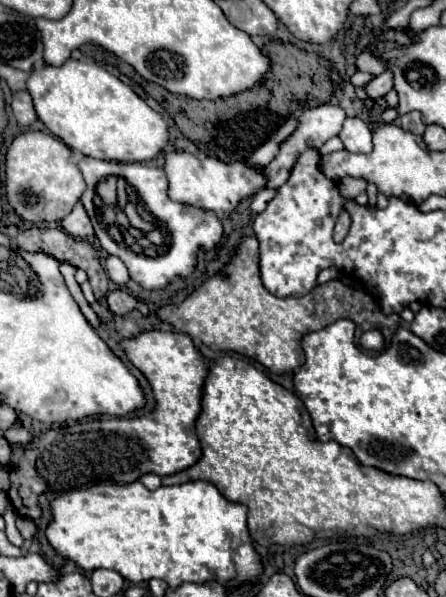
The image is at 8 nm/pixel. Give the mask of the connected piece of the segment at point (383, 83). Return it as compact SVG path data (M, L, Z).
M384 71L382 75L374 77L364 89L372 99L378 99L378 97L384 97L392 87L394 87L394 75L392 71Z

